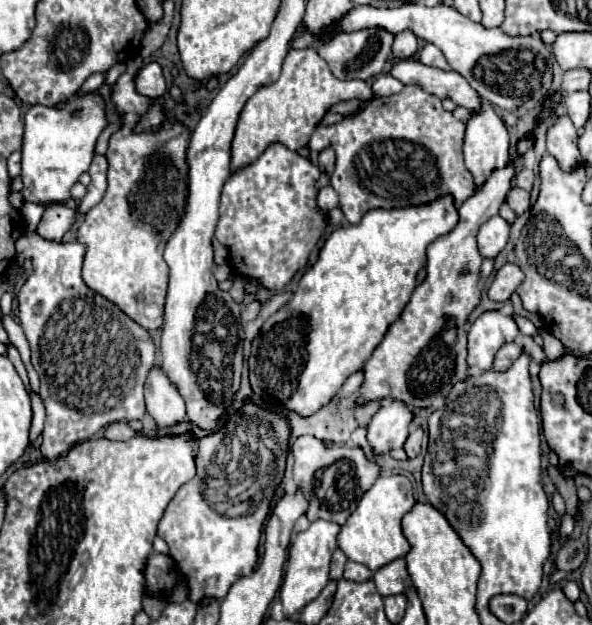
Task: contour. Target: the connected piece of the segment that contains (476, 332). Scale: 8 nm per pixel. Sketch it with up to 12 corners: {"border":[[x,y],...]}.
{"border":[[483,313],[469,329],[467,363],[489,371],[519,329],[511,315]]}

